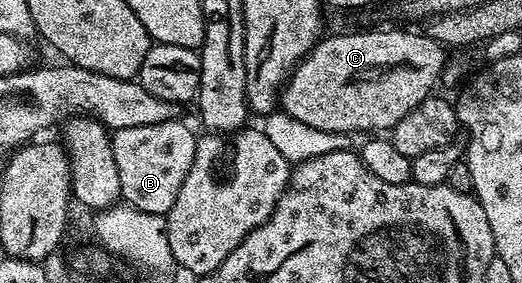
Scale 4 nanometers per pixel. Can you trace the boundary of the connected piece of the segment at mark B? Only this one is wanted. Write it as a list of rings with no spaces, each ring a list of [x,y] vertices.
[[[182,120],[164,124],[144,124],[141,128],[120,128],[113,131],[110,143],[116,168],[120,172],[121,201],[143,212],[165,215],[180,196],[180,184],[192,168],[198,138]]]

